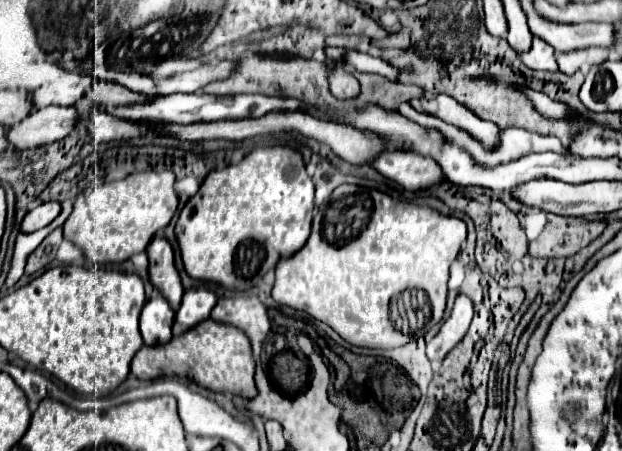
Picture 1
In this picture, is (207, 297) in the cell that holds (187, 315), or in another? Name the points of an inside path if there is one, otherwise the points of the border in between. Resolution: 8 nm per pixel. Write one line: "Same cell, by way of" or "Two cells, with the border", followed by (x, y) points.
Same cell, by way of (202, 311)

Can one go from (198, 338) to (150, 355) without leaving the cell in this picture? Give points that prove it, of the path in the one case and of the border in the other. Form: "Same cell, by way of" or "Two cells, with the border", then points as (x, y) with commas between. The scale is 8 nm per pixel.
Same cell, by way of (162, 361)

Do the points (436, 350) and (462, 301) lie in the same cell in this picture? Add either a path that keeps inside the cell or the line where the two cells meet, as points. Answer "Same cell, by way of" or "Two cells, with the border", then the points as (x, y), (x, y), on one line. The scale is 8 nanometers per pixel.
Same cell, by way of (444, 335)

